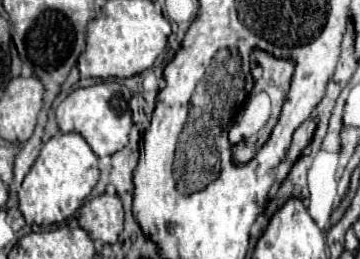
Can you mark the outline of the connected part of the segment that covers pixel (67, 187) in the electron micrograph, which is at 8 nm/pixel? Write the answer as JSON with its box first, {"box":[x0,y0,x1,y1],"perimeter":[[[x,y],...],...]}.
{"box":[18,133,97,236],"perimeter":[[[57,133],[51,137],[43,145],[18,193],[18,207],[26,222],[20,231],[21,236],[29,234],[33,224],[49,227],[53,223],[67,220],[69,215],[73,215],[83,205],[97,181],[97,155],[79,133]]]}

